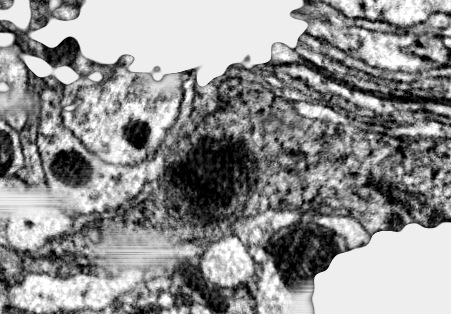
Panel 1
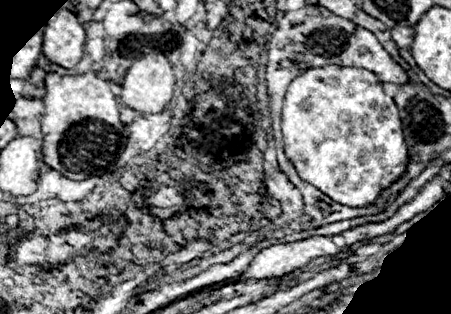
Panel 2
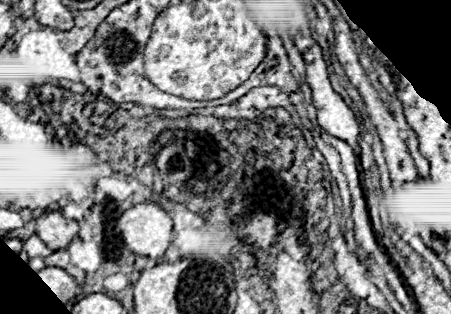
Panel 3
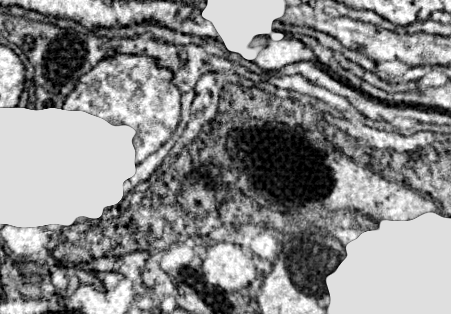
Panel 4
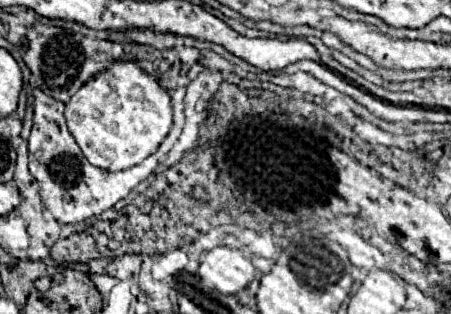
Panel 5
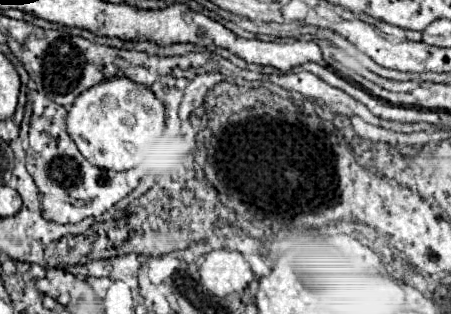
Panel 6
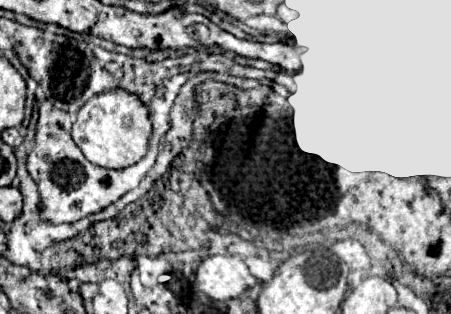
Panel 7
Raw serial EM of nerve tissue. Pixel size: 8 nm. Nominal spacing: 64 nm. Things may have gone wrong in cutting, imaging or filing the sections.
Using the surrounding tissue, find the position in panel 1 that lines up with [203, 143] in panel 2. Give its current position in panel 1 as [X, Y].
[224, 185]

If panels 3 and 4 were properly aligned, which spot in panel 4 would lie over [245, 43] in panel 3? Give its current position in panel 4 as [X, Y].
[152, 64]

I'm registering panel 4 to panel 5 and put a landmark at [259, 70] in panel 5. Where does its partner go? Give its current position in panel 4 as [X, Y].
[261, 72]

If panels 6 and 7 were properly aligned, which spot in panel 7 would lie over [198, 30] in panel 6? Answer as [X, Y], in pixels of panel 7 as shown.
[195, 27]

